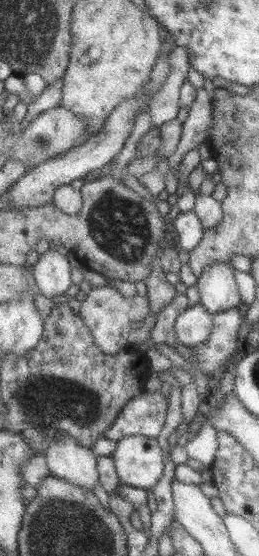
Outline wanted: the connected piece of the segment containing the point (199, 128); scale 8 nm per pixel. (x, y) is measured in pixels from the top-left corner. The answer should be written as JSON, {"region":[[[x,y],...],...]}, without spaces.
{"region":[[[203,88],[197,89],[197,97],[193,101],[193,105],[189,106],[188,115],[183,123],[183,133],[181,133],[181,141],[179,141],[179,149],[167,157],[167,163],[171,173],[174,173],[173,181],[178,182],[178,163],[180,163],[183,155],[191,149],[197,148],[198,145],[207,140],[209,129],[214,125],[212,115],[212,96],[210,96]]]}

